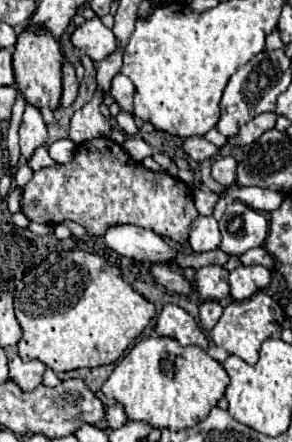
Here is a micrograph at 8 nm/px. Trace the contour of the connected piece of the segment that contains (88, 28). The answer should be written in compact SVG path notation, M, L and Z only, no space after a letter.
M98 17L76 27L76 31L72 33L72 43L80 51L84 51L92 61L104 61L108 55L120 49L120 43L114 37L112 29L102 25Z

